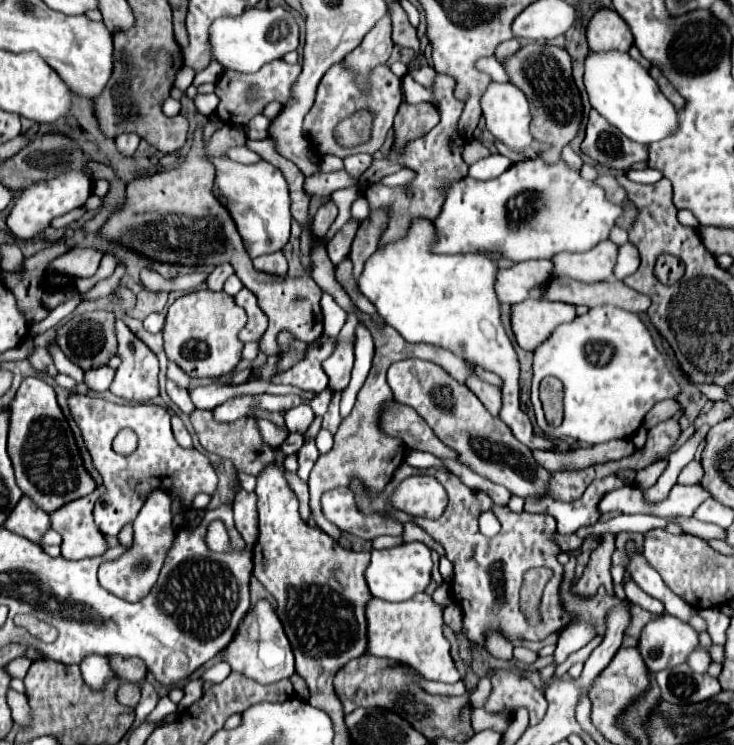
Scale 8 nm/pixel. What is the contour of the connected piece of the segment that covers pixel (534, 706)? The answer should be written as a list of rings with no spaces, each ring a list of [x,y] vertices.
[[[492,669],[490,681],[492,693],[484,703],[484,709],[488,713],[512,717],[520,707],[524,707],[530,713],[530,727],[542,721],[548,703],[544,693],[534,687],[528,677],[510,669]]]

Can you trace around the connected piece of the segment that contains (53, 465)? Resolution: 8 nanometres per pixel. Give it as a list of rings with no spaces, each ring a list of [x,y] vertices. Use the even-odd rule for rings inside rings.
[[[26,377],[16,393],[16,397],[10,403],[10,433],[8,433],[8,455],[12,459],[14,471],[16,471],[16,485],[22,489],[24,495],[28,495],[42,511],[54,513],[62,505],[80,499],[96,489],[96,481],[86,471],[82,455],[78,451],[76,439],[72,435],[72,429],[56,401],[56,391],[52,385],[48,385],[40,377]]]

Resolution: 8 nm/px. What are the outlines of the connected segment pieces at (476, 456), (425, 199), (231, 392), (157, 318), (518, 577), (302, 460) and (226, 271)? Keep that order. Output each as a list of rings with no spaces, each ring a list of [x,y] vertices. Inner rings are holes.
[[[404,359],[390,365],[388,385],[394,393],[394,399],[398,403],[410,405],[448,447],[460,453],[460,459],[466,461],[474,473],[504,485],[512,495],[522,499],[540,499],[550,495],[546,489],[550,483],[550,471],[536,463],[532,451],[514,439],[504,421],[490,415],[482,401],[466,385],[454,381],[442,367],[426,360]]]
[[[436,73],[434,83],[432,83],[430,89],[416,83],[416,81],[412,81],[408,75],[402,77],[402,89],[404,89],[406,101],[410,105],[416,105],[416,103],[422,103],[422,101],[426,101],[430,105],[436,105],[438,113],[440,113],[440,123],[430,133],[426,133],[424,137],[408,141],[402,151],[396,151],[394,147],[390,149],[388,161],[398,163],[398,165],[402,165],[402,167],[416,173],[416,177],[412,181],[408,181],[408,185],[386,187],[386,185],[382,185],[382,181],[378,181],[378,183],[374,183],[374,185],[370,185],[366,189],[364,197],[368,199],[370,211],[376,211],[376,209],[390,211],[392,209],[392,217],[388,213],[388,225],[386,225],[382,237],[380,237],[378,247],[384,247],[384,245],[404,237],[408,233],[412,221],[418,219],[418,217],[434,221],[438,217],[438,213],[442,211],[442,199],[444,199],[442,186],[448,187],[452,181],[459,181],[468,175],[469,166],[464,163],[462,155],[454,151],[454,135],[458,133],[458,119],[460,119],[460,113],[464,109],[464,101],[458,101],[452,95],[454,85],[456,85],[456,81],[452,77],[448,77],[448,75],[442,75],[442,73]],[[408,187],[412,189],[410,199],[408,199]]]
[[[248,381],[248,383],[238,385],[238,387],[230,387],[230,385],[228,387],[226,385],[194,387],[194,389],[190,389],[190,397],[198,409],[214,409],[236,395],[244,395],[252,385],[256,385],[256,381]]]
[[[152,313],[144,319],[144,329],[150,333],[158,333],[164,327],[164,317],[160,313]]]
[[[428,469],[428,475],[436,477],[442,483],[450,501],[438,519],[416,519],[416,523],[424,527],[436,541],[442,543],[446,557],[454,565],[452,593],[454,593],[454,601],[462,609],[462,623],[468,641],[472,641],[474,647],[484,649],[488,631],[496,631],[500,637],[508,641],[516,641],[520,637],[548,637],[554,631],[566,627],[574,619],[574,615],[564,609],[560,599],[564,567],[556,559],[560,555],[560,547],[554,541],[556,537],[554,519],[550,515],[534,515],[524,511],[512,513],[508,507],[492,509],[494,503],[486,493],[468,489],[456,475],[434,471],[434,469]],[[486,509],[492,509],[492,513],[502,523],[500,535],[492,539],[484,537],[478,531],[478,515]],[[532,567],[550,567],[554,571],[554,577],[544,587],[542,607],[540,607],[544,619],[538,627],[530,627],[518,609],[518,591],[522,585],[522,575],[526,569]]]
[[[314,437],[308,439],[302,449],[298,451],[298,477],[306,483],[308,481],[308,475],[310,475],[310,469],[314,467],[316,459],[318,459],[318,449],[316,449],[316,443],[314,443]]]
[[[228,263],[218,265],[218,267],[208,275],[208,279],[206,279],[208,289],[210,289],[210,291],[222,291],[224,281],[226,281],[232,273],[234,273],[234,269],[230,269],[230,265],[228,265]]]

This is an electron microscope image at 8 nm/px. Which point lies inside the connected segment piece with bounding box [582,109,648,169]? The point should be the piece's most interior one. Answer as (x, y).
(603, 144)

